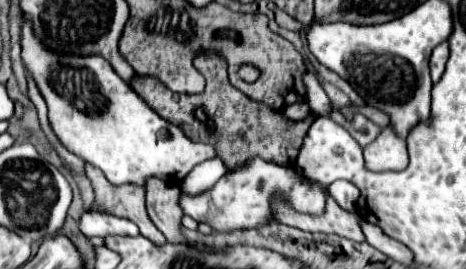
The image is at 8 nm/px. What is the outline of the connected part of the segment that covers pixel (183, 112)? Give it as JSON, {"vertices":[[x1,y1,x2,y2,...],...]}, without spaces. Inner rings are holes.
{"vertices":[[213,51,197,53,197,57,193,59,193,65,207,81,205,91,199,95,173,93,159,79,143,77,143,75,135,75,131,79,131,87,163,119,179,125,191,141,213,145,217,149,217,157,221,157,229,169,243,165,251,157,261,157,265,161,273,161,285,167,295,167,295,159,303,145,303,137,309,131,311,123,315,121,315,115,309,113,301,121,291,121,281,111,271,109,261,101,249,99,239,89,229,85,227,63,221,55]]}

